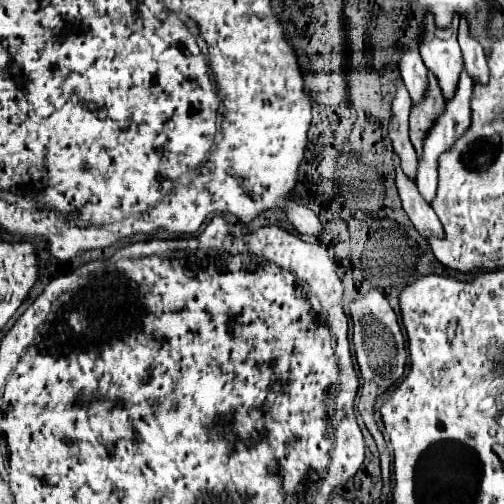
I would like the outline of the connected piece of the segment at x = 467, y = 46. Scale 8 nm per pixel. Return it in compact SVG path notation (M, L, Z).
M462 17L460 19L460 29L458 29L458 43L464 55L464 69L470 73L474 83L488 83L488 65L486 65L486 55L476 37L470 33L468 21Z

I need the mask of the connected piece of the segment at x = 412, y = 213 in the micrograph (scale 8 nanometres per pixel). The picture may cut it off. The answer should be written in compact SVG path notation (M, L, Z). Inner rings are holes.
M394 155L394 165L396 165L396 187L404 205L406 215L410 217L412 225L416 227L416 231L428 239L428 237L444 237L442 231L442 223L438 219L438 215L434 213L434 209L420 197L420 191L416 189L416 183L412 179L408 179L398 163L398 157Z

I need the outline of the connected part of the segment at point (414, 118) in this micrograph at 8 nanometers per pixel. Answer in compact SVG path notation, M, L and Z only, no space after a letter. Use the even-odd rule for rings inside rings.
M428 73L428 77L430 77L430 85L426 99L418 107L412 107L410 113L410 141L416 153L420 153L420 141L424 141L424 133L428 133L428 125L432 125L432 121L440 117L440 109L444 109L444 97L440 93L438 81L432 73Z

